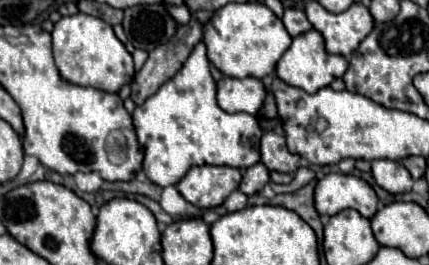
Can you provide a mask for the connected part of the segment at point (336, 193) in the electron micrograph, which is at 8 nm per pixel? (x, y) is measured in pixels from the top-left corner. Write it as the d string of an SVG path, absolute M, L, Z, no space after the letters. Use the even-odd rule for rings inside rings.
M327 174L315 186L315 208L321 216L333 216L345 208L355 208L365 218L373 218L379 198L375 190L353 174Z

